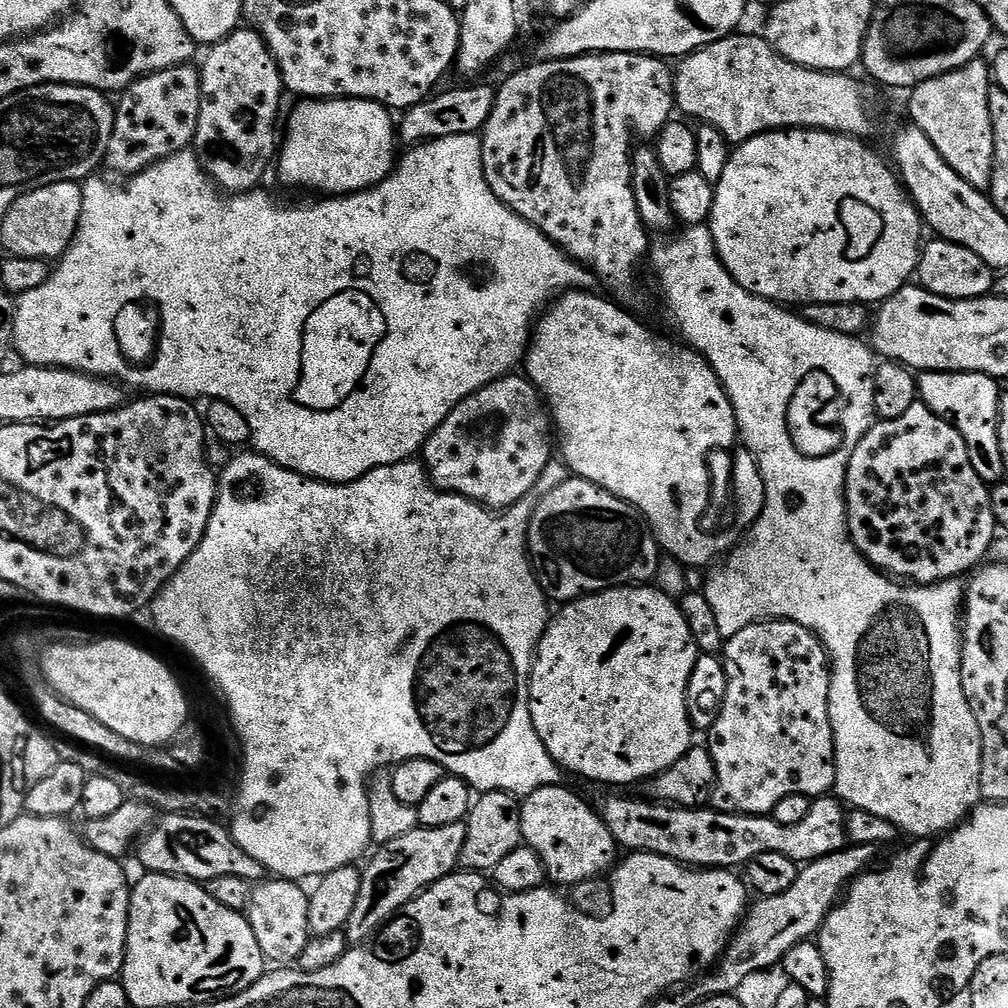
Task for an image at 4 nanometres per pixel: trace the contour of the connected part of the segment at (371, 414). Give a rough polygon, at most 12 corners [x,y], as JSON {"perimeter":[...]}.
{"perimeter":[[417,144],[313,208],[83,181],[25,365],[348,484],[589,269]]}

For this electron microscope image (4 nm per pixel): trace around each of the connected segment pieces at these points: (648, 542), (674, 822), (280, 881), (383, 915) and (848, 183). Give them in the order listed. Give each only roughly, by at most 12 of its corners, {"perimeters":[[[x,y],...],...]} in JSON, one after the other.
{"perimeters":[[[570,478],[539,497],[528,559],[549,601],[655,577],[632,505]],[[612,796],[610,834],[707,870],[758,854],[803,866],[848,844],[846,808],[817,796],[798,826],[711,806]],[[283,878],[259,883],[246,908],[267,961],[299,961],[307,891]],[[466,823],[417,826],[363,869],[349,945],[457,871]],[[764,132],[714,185],[716,255],[781,306],[879,306],[922,221],[863,139]]]}

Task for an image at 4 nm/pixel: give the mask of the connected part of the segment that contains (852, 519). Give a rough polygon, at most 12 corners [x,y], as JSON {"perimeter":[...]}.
{"perimeter":[[926,405],[848,463],[857,550],[901,582],[963,577],[998,536],[962,434]]}

